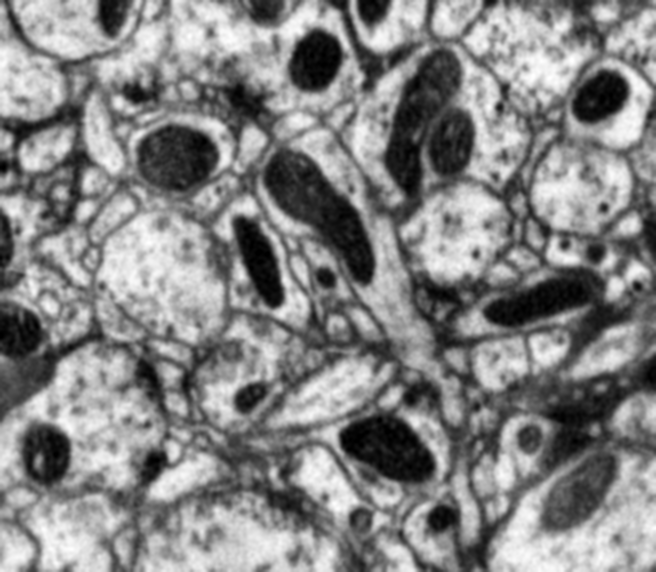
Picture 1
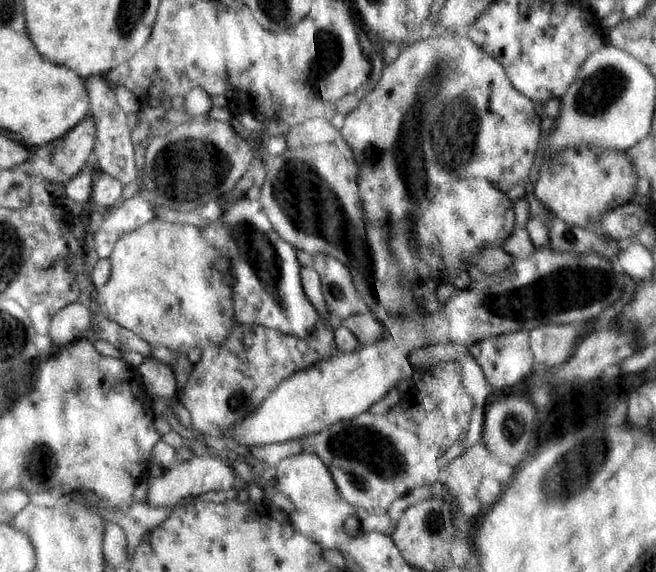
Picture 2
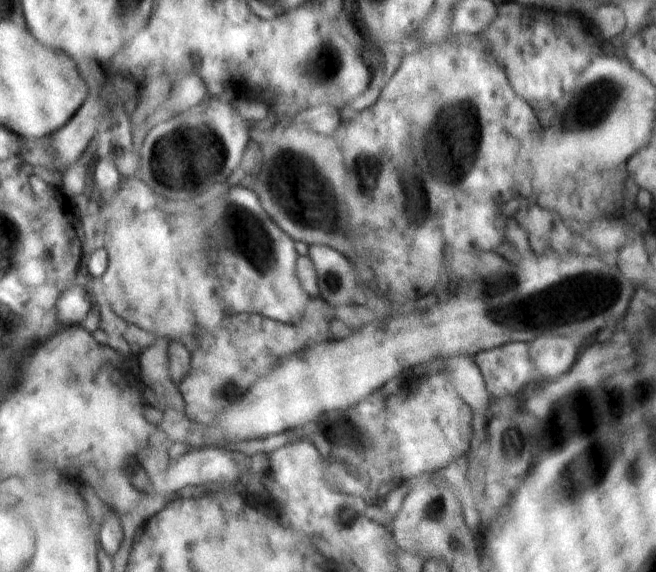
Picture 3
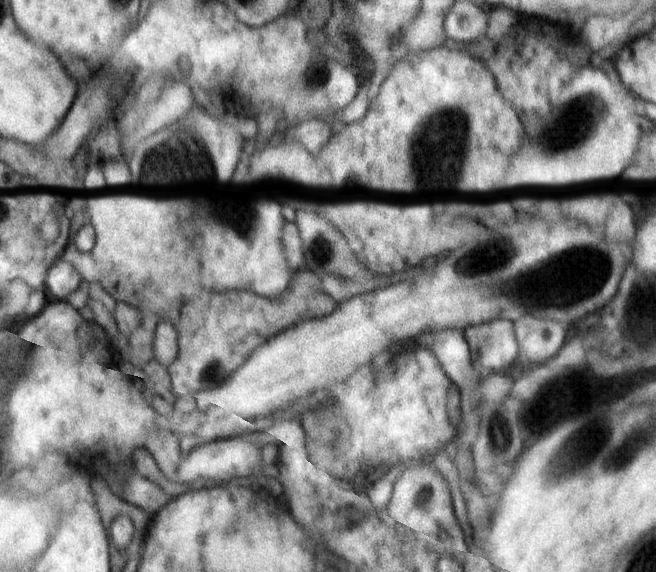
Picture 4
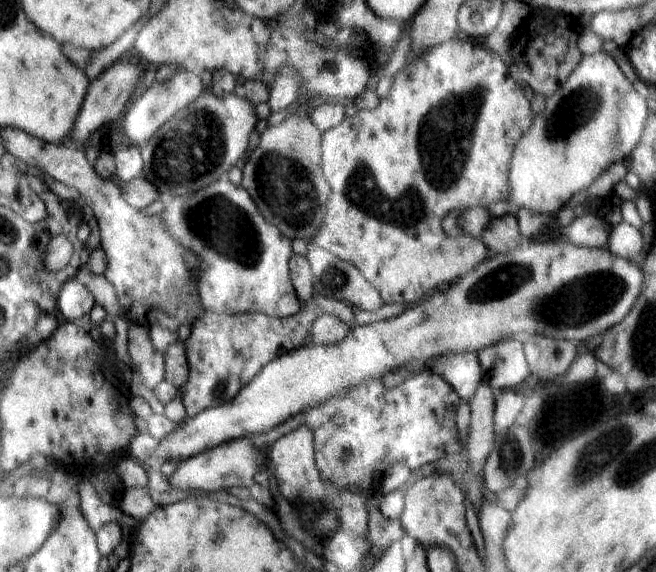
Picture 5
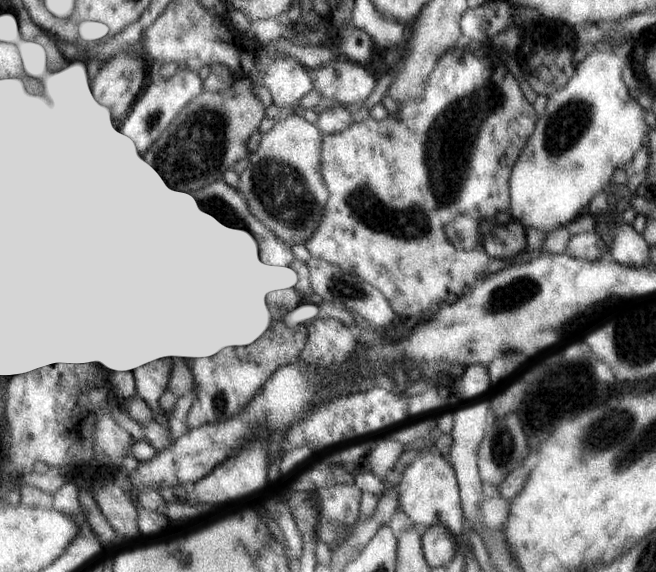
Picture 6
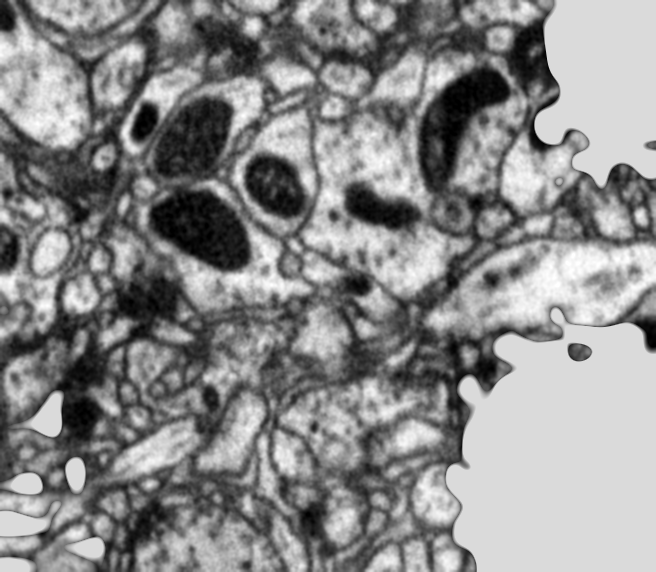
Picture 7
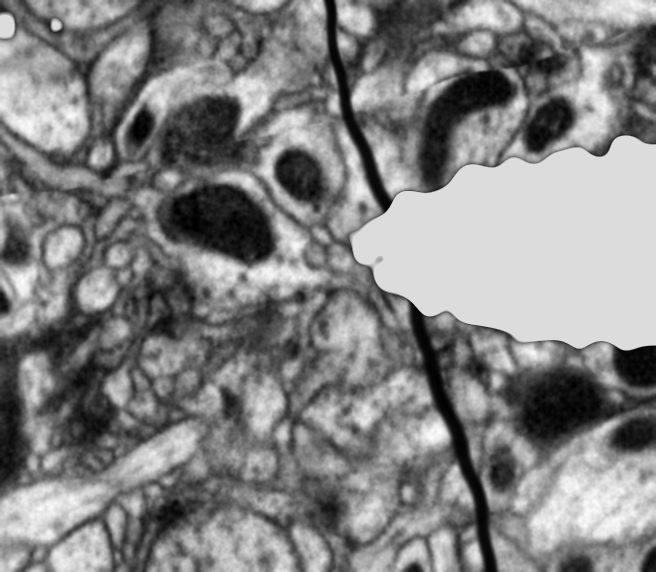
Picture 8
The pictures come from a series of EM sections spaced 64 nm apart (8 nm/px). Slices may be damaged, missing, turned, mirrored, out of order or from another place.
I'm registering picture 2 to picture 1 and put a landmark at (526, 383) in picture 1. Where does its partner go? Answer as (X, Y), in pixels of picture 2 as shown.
(534, 376)

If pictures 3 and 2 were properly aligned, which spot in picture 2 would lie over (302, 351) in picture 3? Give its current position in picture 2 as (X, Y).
(304, 361)

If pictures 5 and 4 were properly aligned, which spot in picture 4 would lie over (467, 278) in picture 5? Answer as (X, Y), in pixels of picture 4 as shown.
(455, 251)

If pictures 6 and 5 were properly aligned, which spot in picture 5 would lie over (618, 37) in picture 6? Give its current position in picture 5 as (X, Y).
(616, 33)

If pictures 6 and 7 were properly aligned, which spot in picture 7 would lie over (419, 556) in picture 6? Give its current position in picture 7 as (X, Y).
(425, 567)

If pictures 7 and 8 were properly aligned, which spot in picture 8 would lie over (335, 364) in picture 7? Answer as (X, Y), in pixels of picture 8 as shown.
(360, 358)

